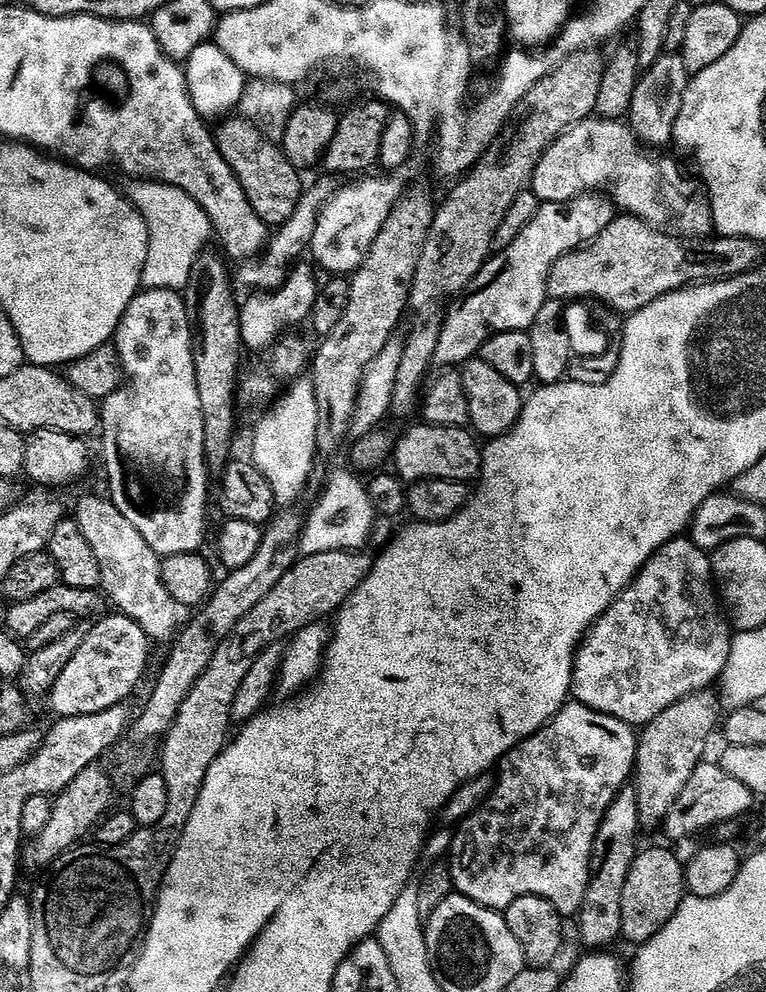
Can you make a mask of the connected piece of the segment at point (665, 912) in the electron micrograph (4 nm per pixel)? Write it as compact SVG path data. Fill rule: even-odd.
M648 848L637 851L634 862L630 866L630 874L626 874L626 884L622 886L622 920L620 926L621 937L635 946L643 946L662 931L668 925L670 918L679 910L680 904L686 895L684 883L685 865L668 848Z

